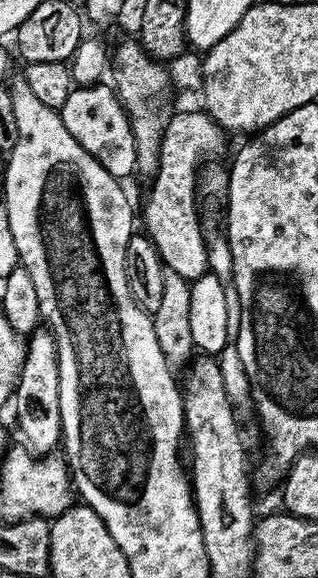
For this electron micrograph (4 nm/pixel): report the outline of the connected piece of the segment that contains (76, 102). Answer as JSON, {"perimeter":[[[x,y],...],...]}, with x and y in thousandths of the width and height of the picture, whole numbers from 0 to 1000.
{"perimeter":[[[349,147],[239,149],[220,166],[208,166],[208,180],[182,196],[220,235],[233,235],[233,242],[245,242],[245,249],[258,249],[258,256],[270,256],[270,263],[283,263],[283,270],[296,270],[296,277],[308,277],[308,284],[346,298],[346,304],[368,311],[418,306],[428,292],[421,228],[377,168]]]}

